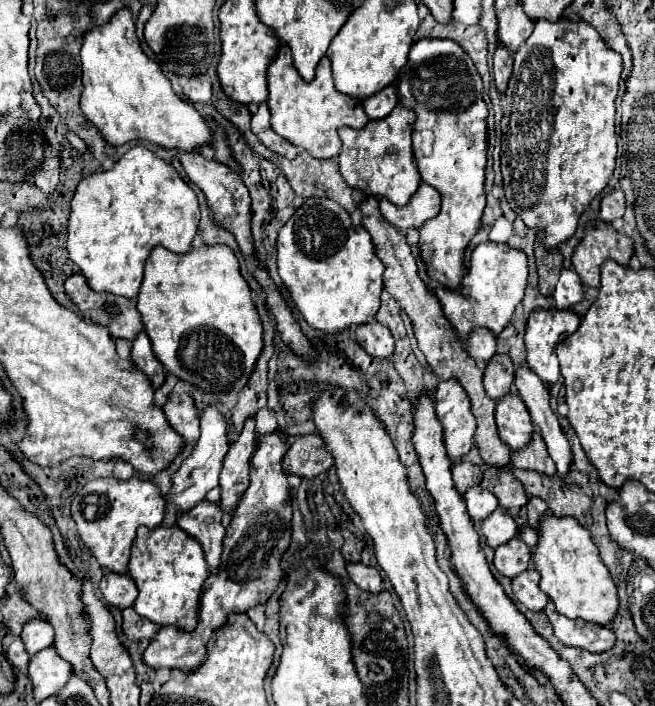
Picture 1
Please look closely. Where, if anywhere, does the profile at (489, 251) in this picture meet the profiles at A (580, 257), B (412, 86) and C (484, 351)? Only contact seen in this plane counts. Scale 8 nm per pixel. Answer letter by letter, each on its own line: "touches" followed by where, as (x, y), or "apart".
A: apart
B: touches (449, 288)
C: touches (481, 327)

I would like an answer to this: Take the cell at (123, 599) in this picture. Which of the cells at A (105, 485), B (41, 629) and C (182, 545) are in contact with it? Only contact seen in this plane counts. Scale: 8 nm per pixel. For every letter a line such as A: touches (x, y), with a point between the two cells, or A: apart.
A: touches (115, 571)
B: apart
C: touches (136, 587)

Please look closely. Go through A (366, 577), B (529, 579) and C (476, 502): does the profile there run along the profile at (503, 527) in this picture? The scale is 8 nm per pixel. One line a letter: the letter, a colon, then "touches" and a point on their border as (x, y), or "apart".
A: apart
B: apart
C: touches (489, 514)

